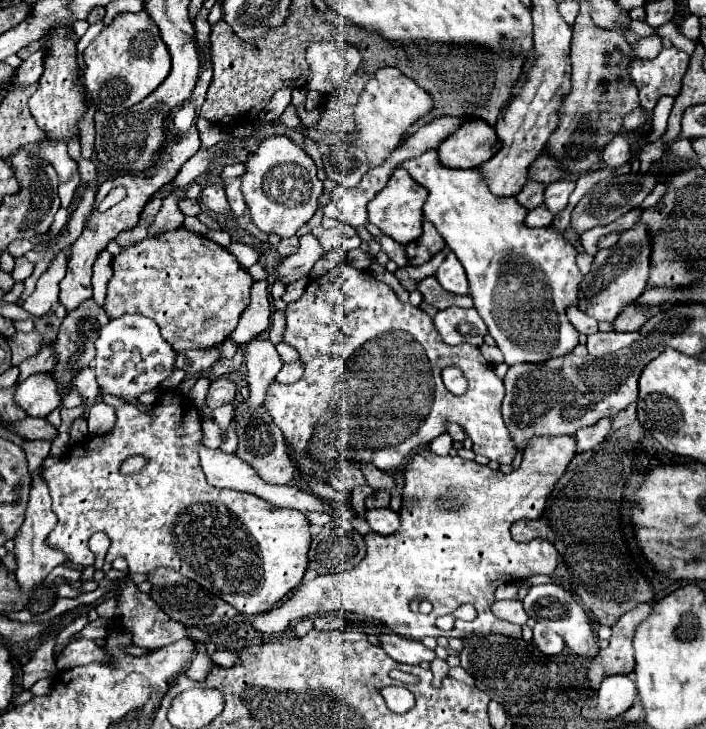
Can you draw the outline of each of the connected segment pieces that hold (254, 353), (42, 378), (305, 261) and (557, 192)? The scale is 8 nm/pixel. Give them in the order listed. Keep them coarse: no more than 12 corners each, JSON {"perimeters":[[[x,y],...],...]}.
{"perimeters":[[[269,339],[247,345],[249,405],[265,399],[265,389],[283,367]],[[51,373],[17,385],[15,401],[31,417],[47,417],[63,395]],[[301,237],[299,251],[275,275],[287,285],[307,277],[325,255],[319,239]],[[571,179],[555,181],[545,191],[547,209],[553,215],[567,207],[575,189]]]}

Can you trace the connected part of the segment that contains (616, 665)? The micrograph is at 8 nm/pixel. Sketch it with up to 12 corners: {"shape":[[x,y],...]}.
{"shape":[[641,603],[617,621],[609,647],[587,667],[587,689],[635,667],[635,625],[649,613]]}

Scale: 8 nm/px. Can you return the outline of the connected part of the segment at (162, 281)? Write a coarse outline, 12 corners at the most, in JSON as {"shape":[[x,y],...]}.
{"shape":[[181,227],[123,249],[103,307],[221,345],[255,279]]}

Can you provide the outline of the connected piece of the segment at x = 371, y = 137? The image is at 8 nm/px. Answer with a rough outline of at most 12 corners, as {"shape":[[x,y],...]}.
{"shape":[[379,69],[355,105],[355,145],[379,167],[431,95]]}

